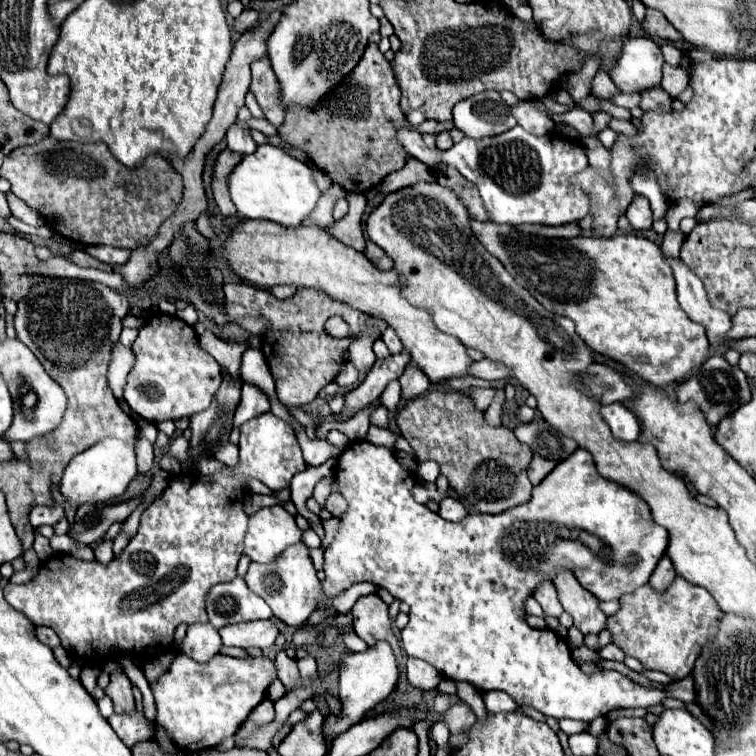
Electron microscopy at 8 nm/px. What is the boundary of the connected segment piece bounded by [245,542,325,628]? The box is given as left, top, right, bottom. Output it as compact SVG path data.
M303 542L289 546L281 556L277 556L277 560L269 564L251 562L245 582L257 596L261 596L271 606L273 614L279 620L295 628L303 626L303 622L307 622L307 618L321 606L321 600L325 600L317 570L309 556L309 548Z

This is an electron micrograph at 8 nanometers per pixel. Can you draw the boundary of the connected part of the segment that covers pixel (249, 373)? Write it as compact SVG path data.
M249 348L243 354L243 360L241 360L241 380L249 382L249 384L255 384L261 390L265 390L265 394L271 400L271 412L275 416L281 416L283 420L291 420L287 408L283 404L279 404L279 400L275 396L275 380L271 376L267 360L265 360L265 356L263 356L263 352L259 348Z

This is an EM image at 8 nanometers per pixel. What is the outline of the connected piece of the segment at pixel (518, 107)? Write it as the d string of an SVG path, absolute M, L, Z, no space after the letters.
M521 100L519 104L515 104L511 112L517 118L519 126L523 126L527 132L535 132L537 136L543 136L545 132L551 132L555 128L555 122L529 100Z

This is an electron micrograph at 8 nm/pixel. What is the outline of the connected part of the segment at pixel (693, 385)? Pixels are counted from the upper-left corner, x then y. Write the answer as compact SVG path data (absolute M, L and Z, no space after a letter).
M711 356L705 360L705 364L685 380L685 384L677 386L677 400L687 402L695 400L697 406L705 412L711 426L715 426L721 418L729 416L729 412L735 412L741 404L749 402L749 382L747 376L739 370L739 366L731 366L723 356Z

